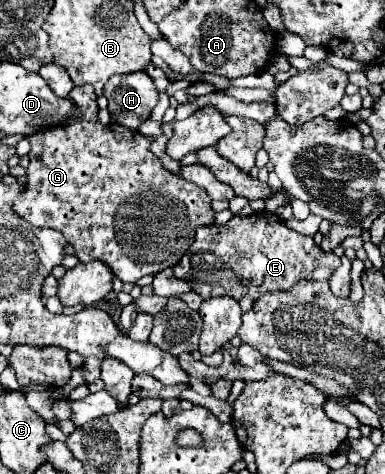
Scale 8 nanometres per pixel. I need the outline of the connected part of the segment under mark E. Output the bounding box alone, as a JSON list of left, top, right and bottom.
[174,212,340,300]

